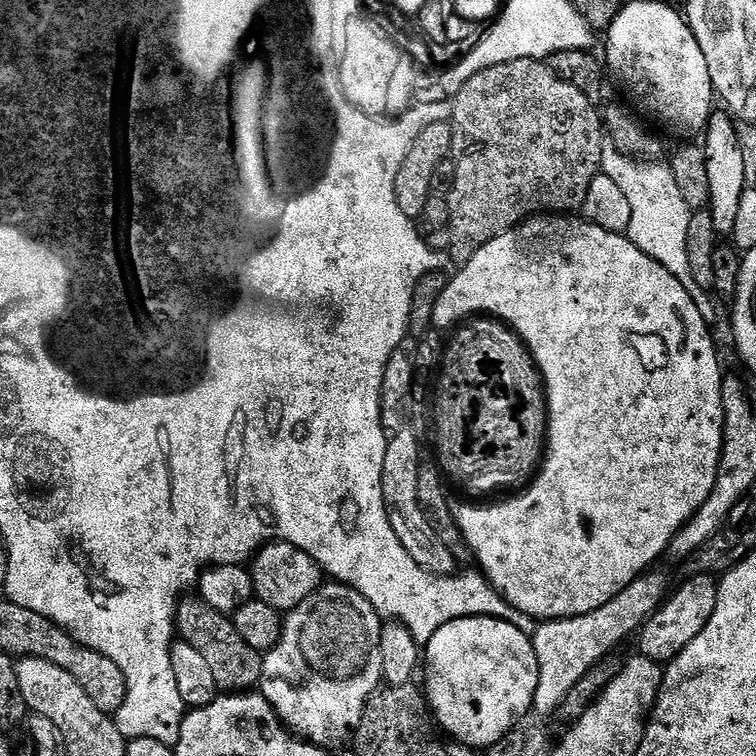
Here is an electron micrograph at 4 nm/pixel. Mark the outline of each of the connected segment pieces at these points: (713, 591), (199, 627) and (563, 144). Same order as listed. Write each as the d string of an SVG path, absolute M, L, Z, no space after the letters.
M692 574L677 592L675 589L644 621L638 633L639 655L650 658L661 666L667 665L669 660L682 654L682 650L686 650L686 646L690 646L690 642L694 642L694 638L702 634L702 630L706 630L706 622L710 622L710 614L714 614L718 604L720 586L715 575L713 577L704 575L708 574Z
M188 594L176 606L176 631L183 643L194 646L214 674L217 689L224 694L244 694L255 689L260 682L264 658L254 646L242 642L242 634L236 632L231 619L225 613L214 610L205 600Z
M515 60L514 62L502 62L489 68L483 68L474 78L470 78L457 91L450 104L450 123L452 125L452 151L450 158L456 163L454 174L454 186L447 196L448 209L450 210L450 246L447 255L452 256L456 266L463 266L482 250L494 238L506 234L515 228L517 224L523 224L525 220L537 214L576 214L581 211L586 202L586 194L590 190L590 182L594 182L596 176L601 175L600 163L602 162L602 150L606 143L606 128L602 123L602 116L596 113L593 97L582 94L578 86L570 86L570 82L562 82L558 74L549 68L543 60Z

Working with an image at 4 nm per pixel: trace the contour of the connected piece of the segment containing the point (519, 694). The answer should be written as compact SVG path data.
M467 616L446 622L430 638L422 652L423 691L435 723L452 735L457 744L486 750L517 727L516 720L533 711L534 690L538 690L538 658L529 633L493 616Z

